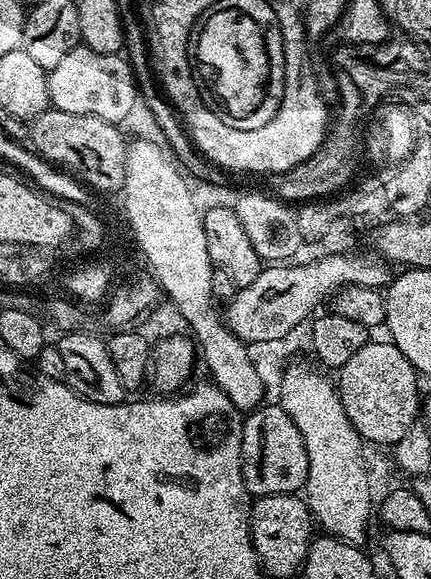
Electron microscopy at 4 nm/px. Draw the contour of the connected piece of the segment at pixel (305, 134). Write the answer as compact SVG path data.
M284 64L282 101L274 117L258 129L240 130L230 126L228 131L212 131L212 135L200 135L192 119L183 119L185 131L188 132L197 151L218 169L270 173L269 175L286 172L308 160L320 148L330 126L330 117L318 115L330 111L316 111L316 103L308 103L308 107L304 107L304 89L312 83L315 76L317 72L314 67L309 71L288 71Z

